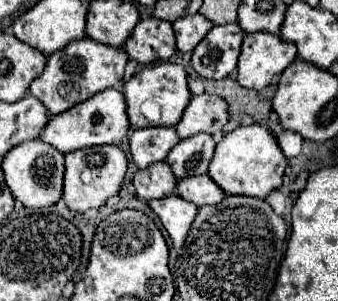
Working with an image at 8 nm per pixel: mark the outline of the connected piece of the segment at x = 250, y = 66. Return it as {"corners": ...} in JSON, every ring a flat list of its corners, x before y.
{"corners":[[253,33,245,35,241,43,241,55,237,63,237,83,247,89,267,87,275,75,283,73,297,57,293,43,281,41,279,35]]}

